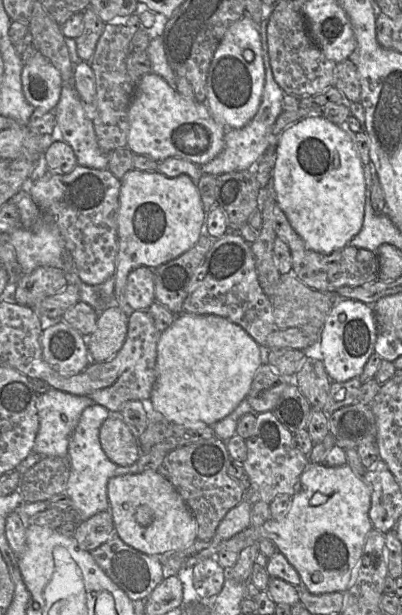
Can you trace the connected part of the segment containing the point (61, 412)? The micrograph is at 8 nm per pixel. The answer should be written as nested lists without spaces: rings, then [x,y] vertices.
[[[49,389],[38,395],[36,407],[39,416],[39,429],[35,438],[33,452],[42,457],[65,457],[68,454],[68,446],[82,412],[95,401],[87,396],[74,395],[58,389]]]

